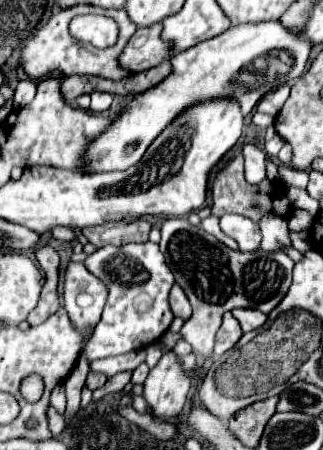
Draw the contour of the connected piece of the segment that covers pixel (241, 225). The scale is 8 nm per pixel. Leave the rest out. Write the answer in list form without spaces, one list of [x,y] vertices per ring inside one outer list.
[[[222,215],[220,229],[238,243],[240,251],[256,251],[260,247],[262,235],[258,223],[242,215]]]

